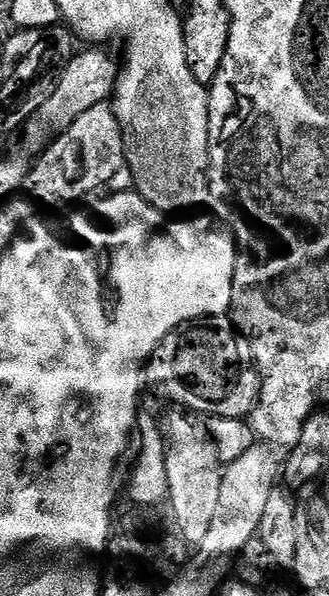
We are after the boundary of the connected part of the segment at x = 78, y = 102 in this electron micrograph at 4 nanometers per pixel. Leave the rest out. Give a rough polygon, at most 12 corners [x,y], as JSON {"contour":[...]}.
{"contour":[[78,51],[23,135],[44,150],[117,87],[119,64]]}

